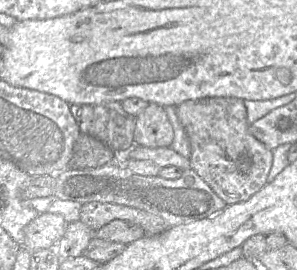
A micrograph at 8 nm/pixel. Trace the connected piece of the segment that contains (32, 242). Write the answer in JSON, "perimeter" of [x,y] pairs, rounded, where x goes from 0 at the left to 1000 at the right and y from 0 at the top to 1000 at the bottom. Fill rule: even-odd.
{"perimeter":[[[135,789],[84,837],[71,915],[98,933],[185,919],[219,859],[222,833],[222,819],[199,793]]]}

